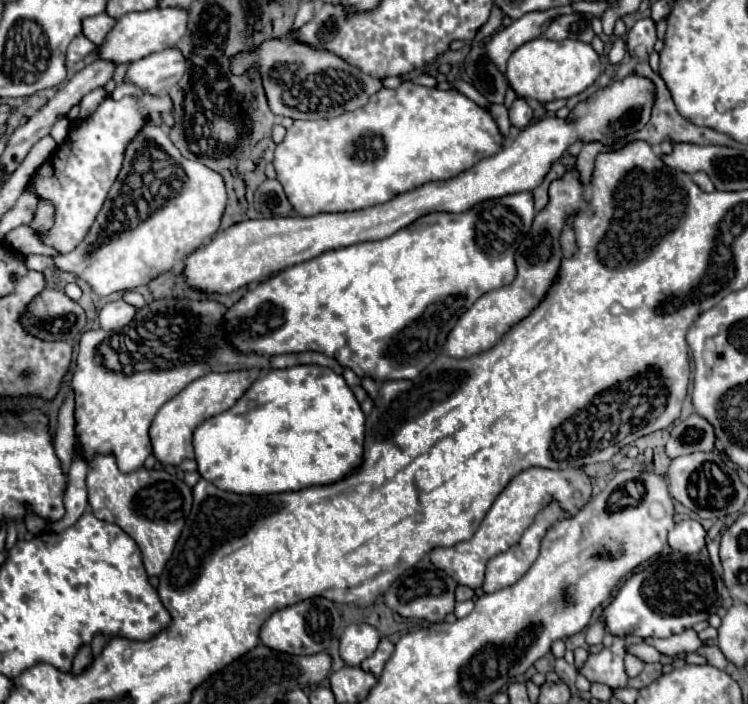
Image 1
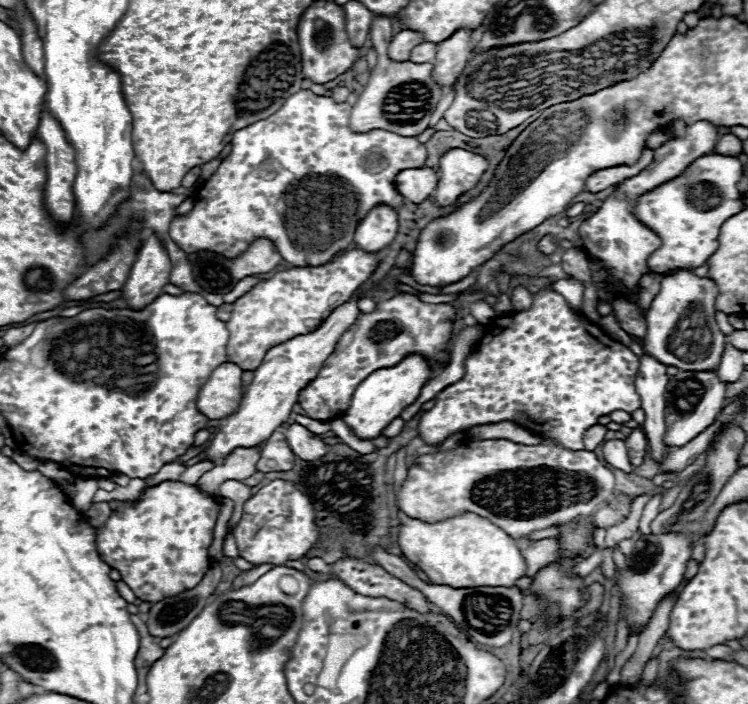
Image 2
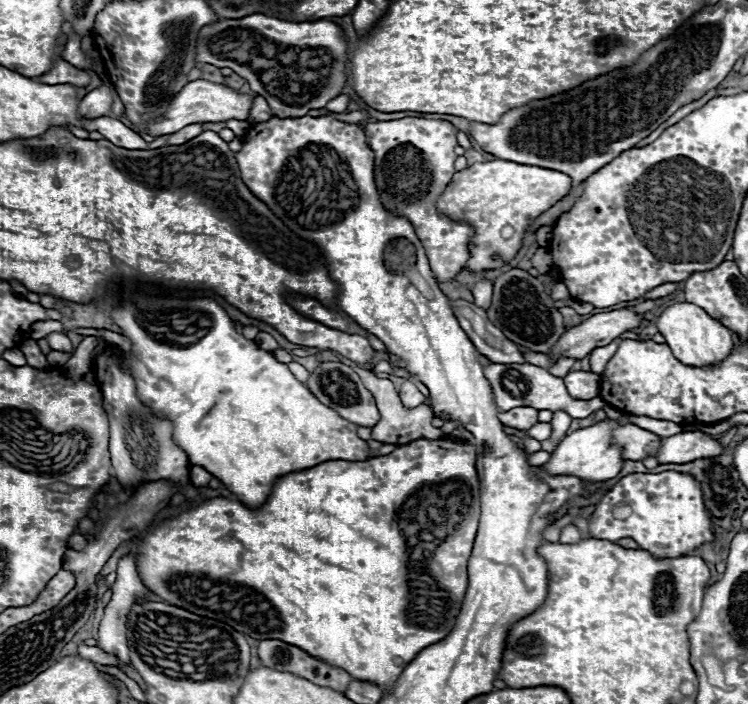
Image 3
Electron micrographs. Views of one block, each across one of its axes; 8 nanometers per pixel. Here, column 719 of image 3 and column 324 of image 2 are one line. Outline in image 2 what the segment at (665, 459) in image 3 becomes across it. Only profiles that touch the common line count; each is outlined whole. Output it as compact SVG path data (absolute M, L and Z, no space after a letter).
M300 424L288 426L284 430L284 436L288 440L288 446L300 460L318 460L320 456L326 456L330 452L330 446L318 434L312 434Z

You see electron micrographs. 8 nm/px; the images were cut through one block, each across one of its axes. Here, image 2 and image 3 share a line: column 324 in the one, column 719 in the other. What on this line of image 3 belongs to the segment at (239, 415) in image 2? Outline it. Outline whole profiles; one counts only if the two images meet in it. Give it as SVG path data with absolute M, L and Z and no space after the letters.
M680 302L668 306L656 320L658 332L666 338L666 344L672 348L674 356L688 366L710 366L718 364L718 360L724 360L732 346L732 332L716 318L712 318L704 308L690 304L690 302Z

